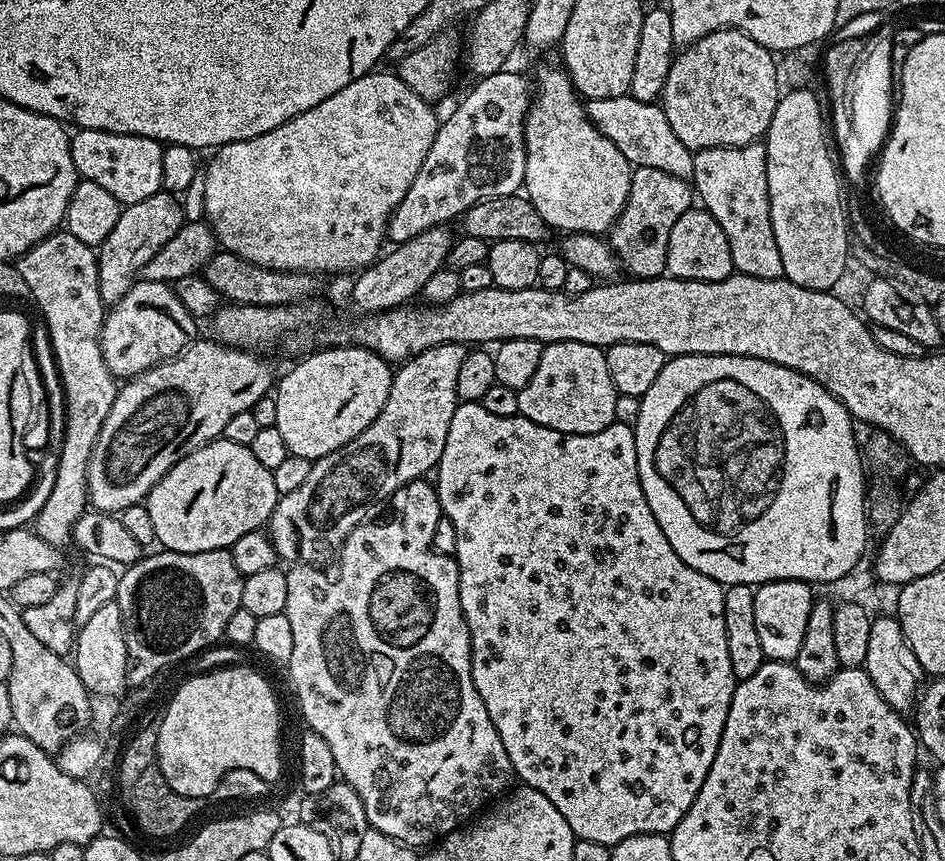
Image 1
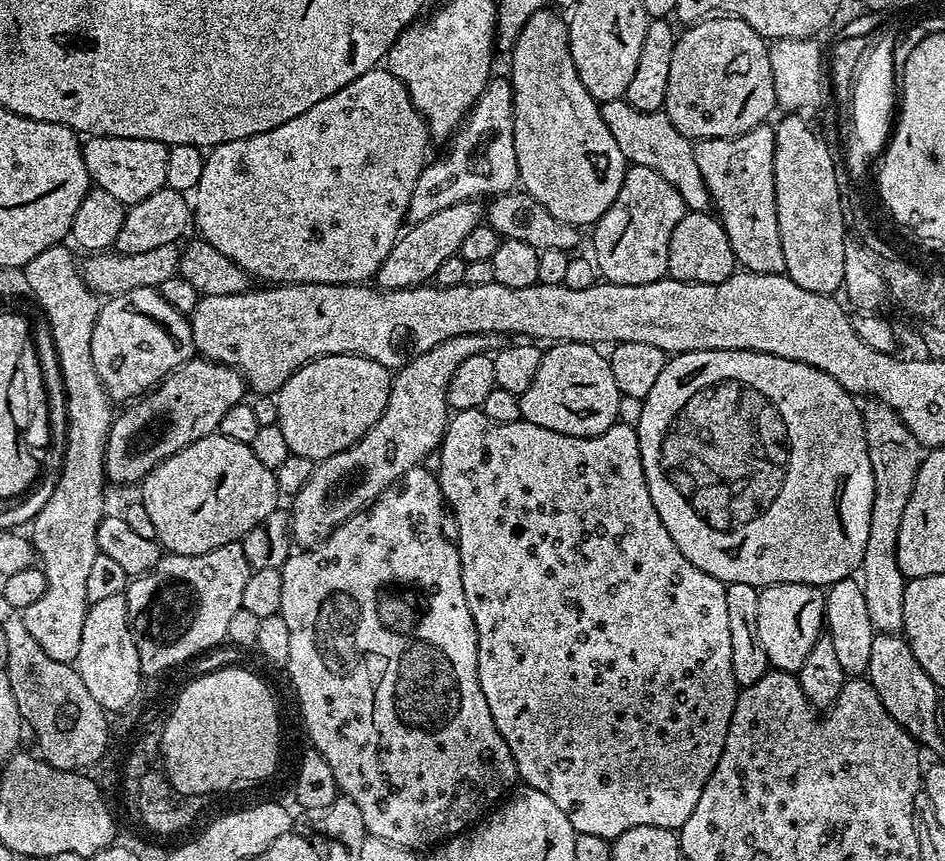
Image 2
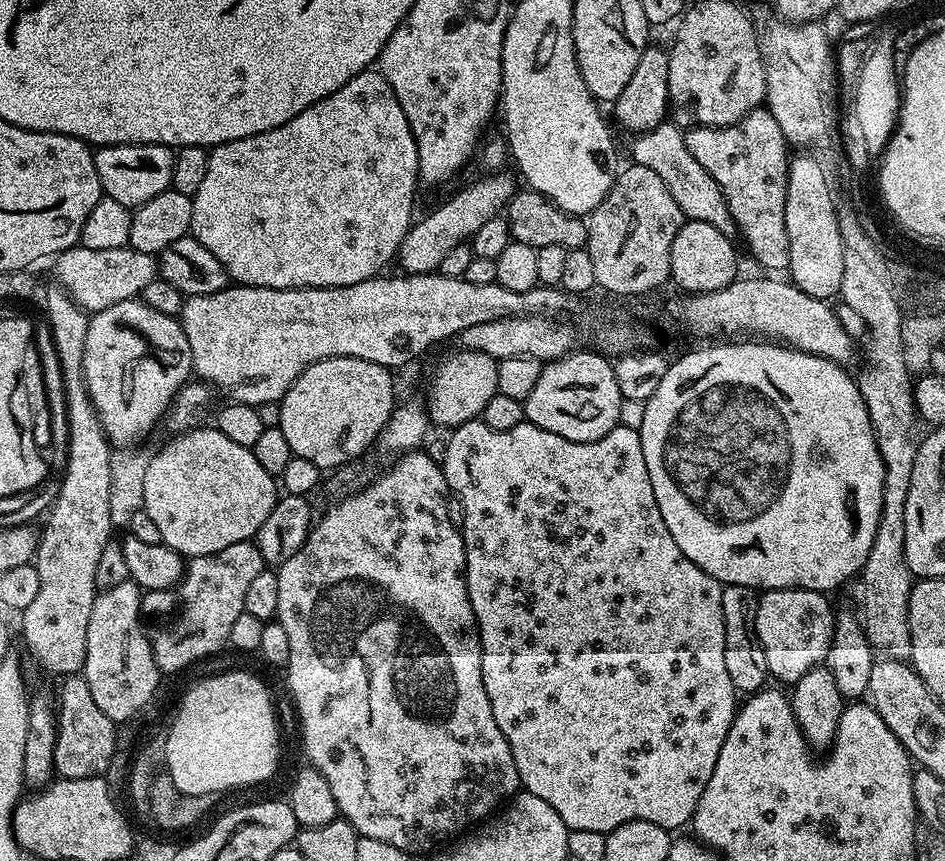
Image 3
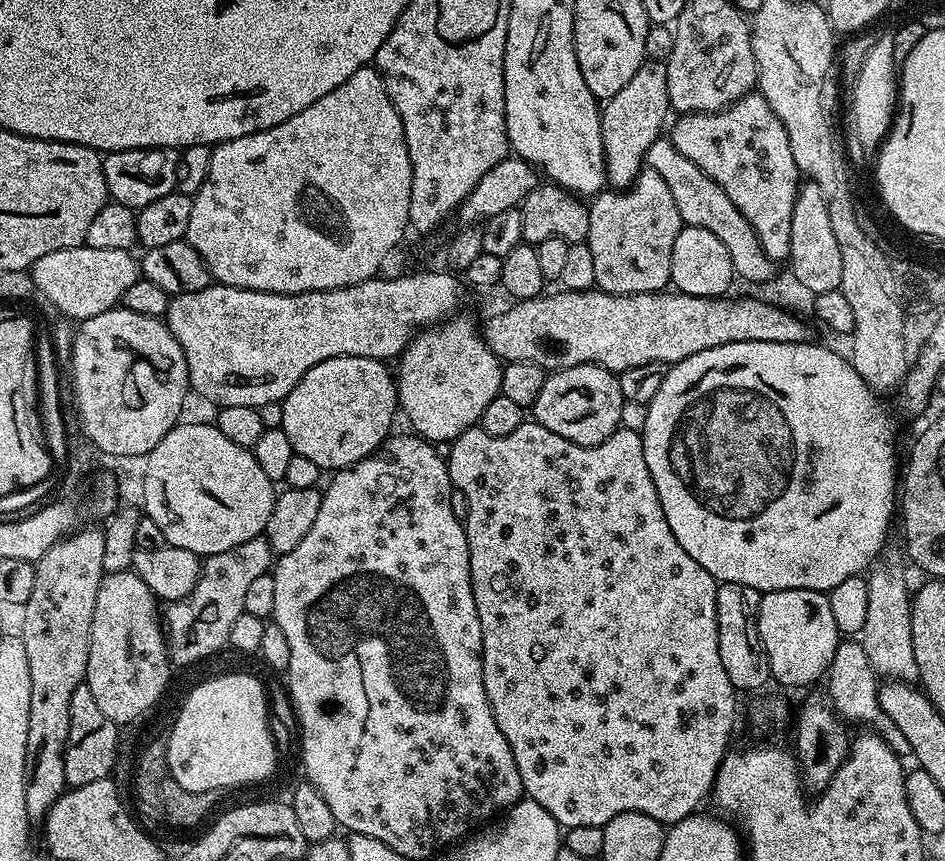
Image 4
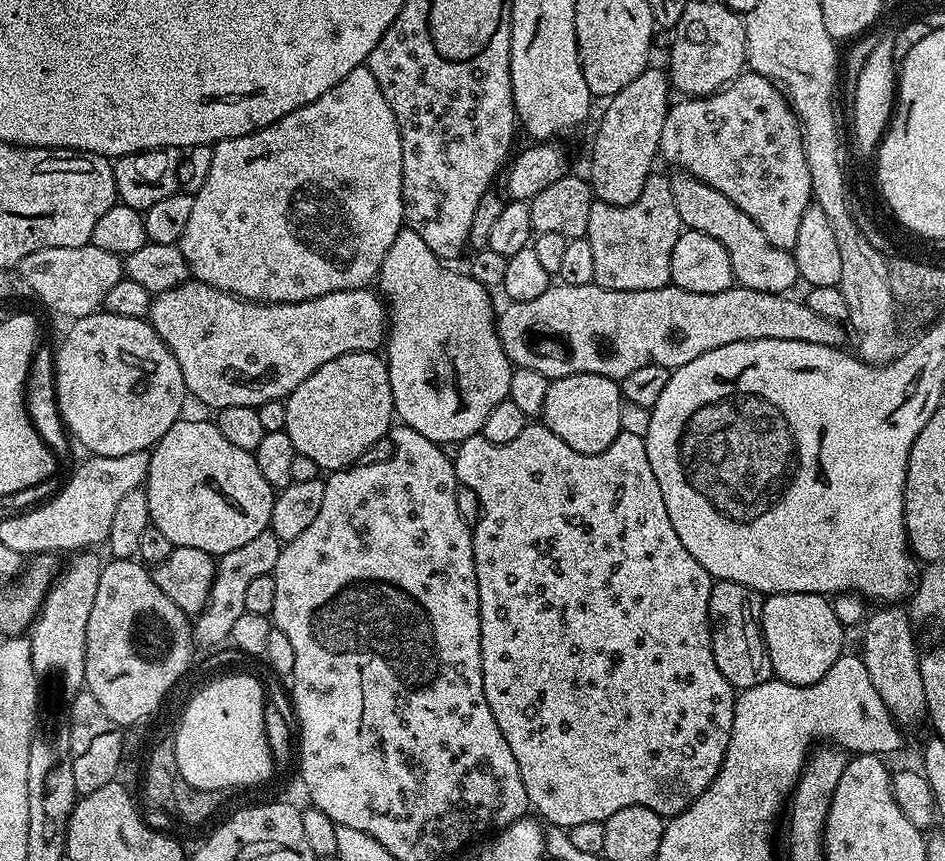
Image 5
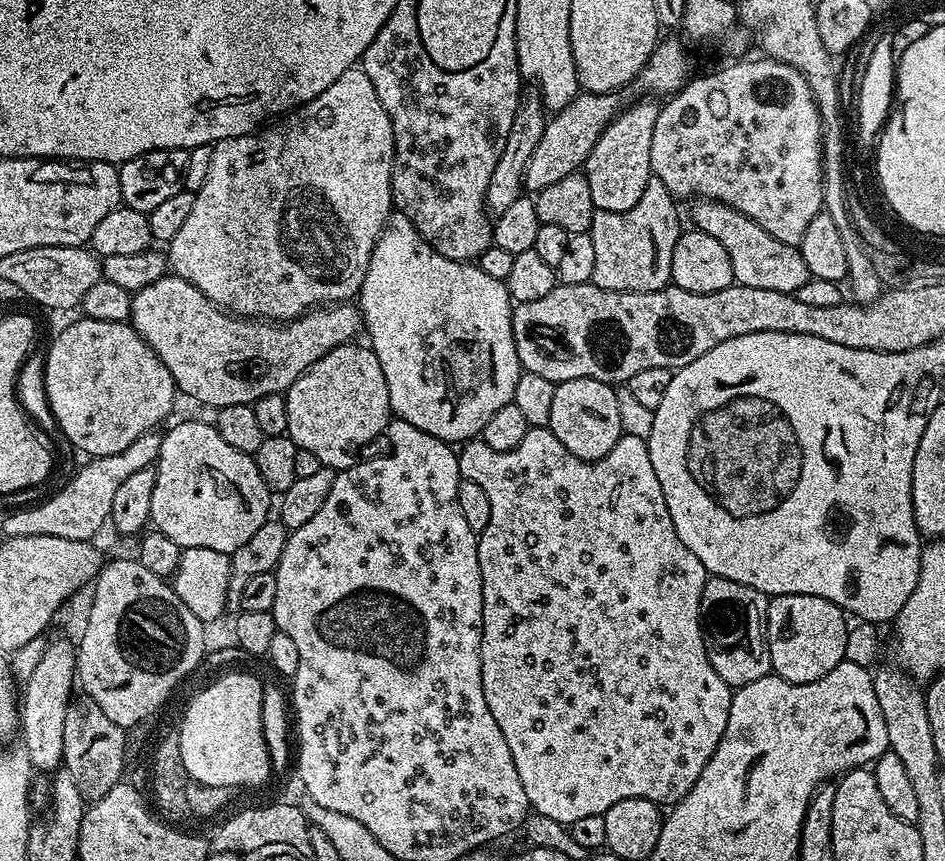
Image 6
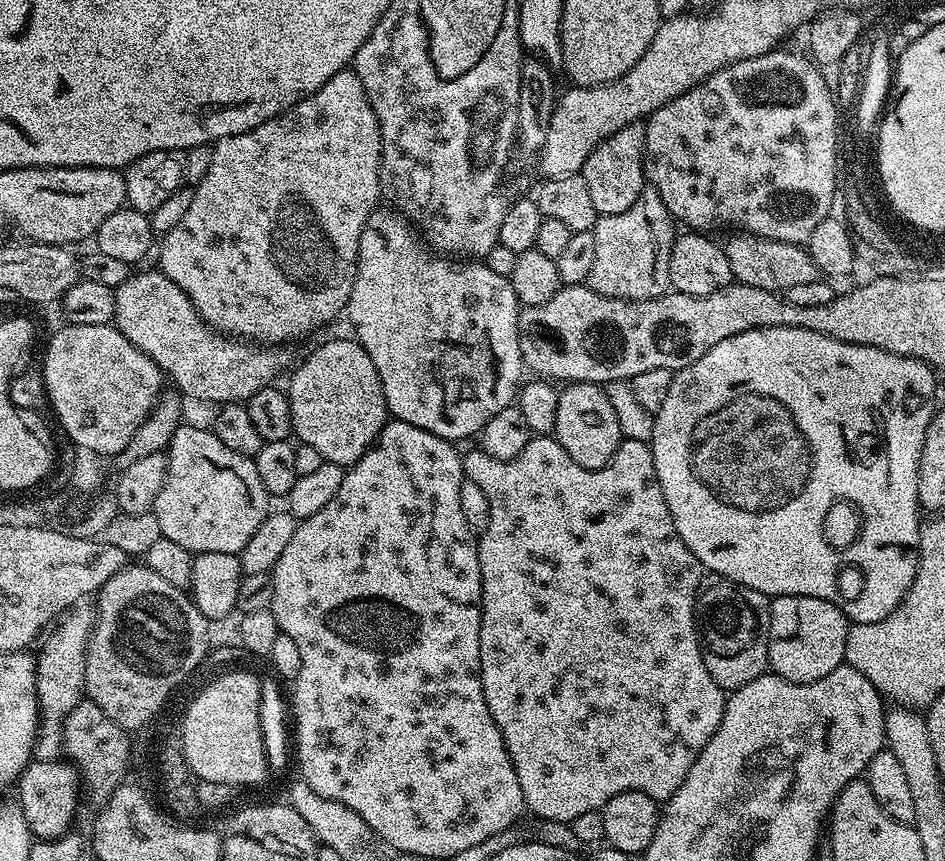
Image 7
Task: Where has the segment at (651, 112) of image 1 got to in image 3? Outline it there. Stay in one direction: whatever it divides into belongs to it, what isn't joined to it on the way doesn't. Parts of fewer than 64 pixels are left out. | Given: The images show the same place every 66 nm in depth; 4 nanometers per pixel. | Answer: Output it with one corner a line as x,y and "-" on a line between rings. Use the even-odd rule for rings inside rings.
665,122
654,126
650,130
633,135
631,163
638,166
647,166
654,170
662,182
666,182
666,190
670,190
674,202
678,202
678,210
682,210
685,220
706,222
722,230
722,234
735,237
737,235
736,223
732,221
730,206
714,178
702,170
701,164
686,150
684,132
675,123

